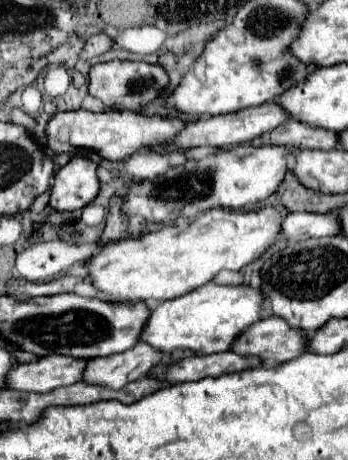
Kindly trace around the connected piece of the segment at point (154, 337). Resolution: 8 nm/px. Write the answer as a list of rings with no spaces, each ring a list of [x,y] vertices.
[[[208,282],[186,296],[166,300],[162,306],[152,310],[148,324],[144,326],[142,340],[154,346],[156,350],[192,350],[198,354],[226,352],[232,346],[232,340],[260,320],[264,306],[264,292],[246,284],[240,286],[220,286]]]

